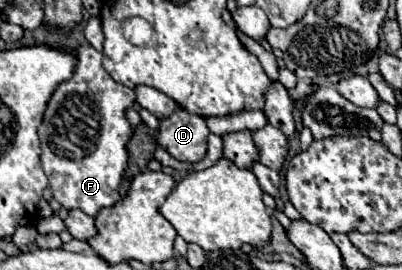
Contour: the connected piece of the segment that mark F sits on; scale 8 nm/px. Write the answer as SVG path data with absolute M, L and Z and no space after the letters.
M82 44L74 76L54 90L38 128L42 168L50 180L52 196L64 208L78 208L88 216L96 216L100 208L112 206L120 198L118 186L128 162L126 142L132 134L124 110L134 100L134 90L118 84L104 70L102 54L90 44Z

